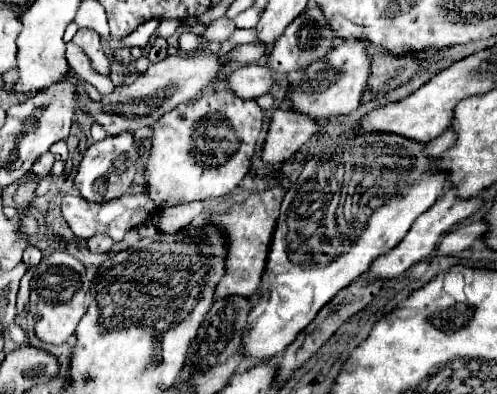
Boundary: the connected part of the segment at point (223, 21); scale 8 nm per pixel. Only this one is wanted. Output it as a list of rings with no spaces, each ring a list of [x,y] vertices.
[[[222,16],[220,20],[216,20],[214,24],[210,24],[206,28],[206,34],[204,34],[204,44],[222,44],[224,40],[228,40],[228,36],[234,32],[234,24],[232,20],[228,20],[226,16]]]

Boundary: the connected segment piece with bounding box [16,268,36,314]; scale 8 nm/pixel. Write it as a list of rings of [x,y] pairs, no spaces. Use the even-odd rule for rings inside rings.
[[[32,268],[30,272],[26,272],[26,276],[24,276],[24,278],[22,278],[22,282],[20,282],[16,299],[18,314],[21,314],[28,304],[28,296],[30,296],[30,280],[32,280],[34,270],[36,270],[36,268]]]

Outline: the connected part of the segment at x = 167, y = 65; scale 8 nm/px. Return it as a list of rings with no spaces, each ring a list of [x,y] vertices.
[[[202,50],[192,56],[192,58],[178,58],[178,56],[168,56],[162,62],[152,64],[144,74],[140,74],[132,84],[126,86],[116,86],[114,92],[102,94],[100,100],[90,100],[82,96],[82,106],[94,124],[100,124],[108,136],[116,136],[116,132],[134,132],[138,128],[154,124],[160,116],[170,112],[172,108],[190,102],[198,96],[200,90],[206,86],[212,86],[220,76],[222,76],[222,66],[220,66],[220,54],[204,54]]]

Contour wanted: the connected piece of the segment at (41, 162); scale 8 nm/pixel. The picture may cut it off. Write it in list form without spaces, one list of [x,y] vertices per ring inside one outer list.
[[[46,152],[44,156],[40,156],[38,160],[36,160],[36,164],[32,166],[32,176],[36,176],[36,178],[42,178],[42,176],[46,176],[48,172],[50,172],[50,168],[52,168],[52,164],[54,164],[54,156],[50,154],[50,152]]]

